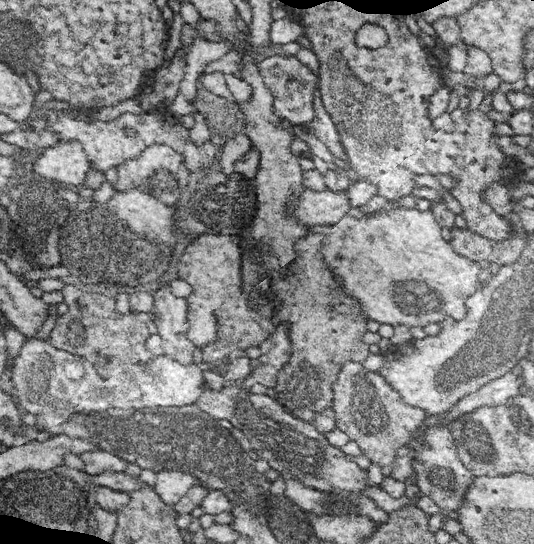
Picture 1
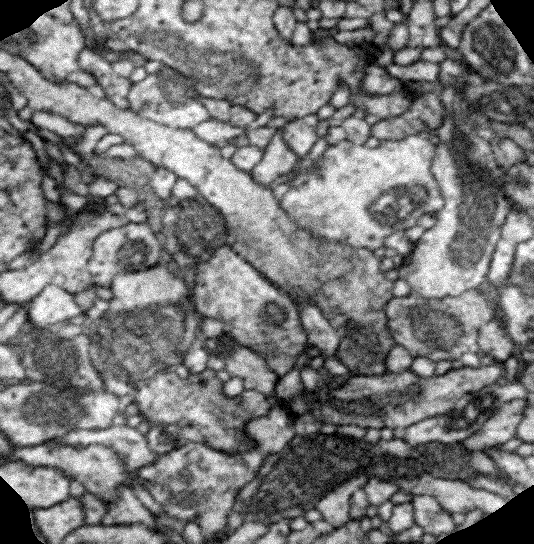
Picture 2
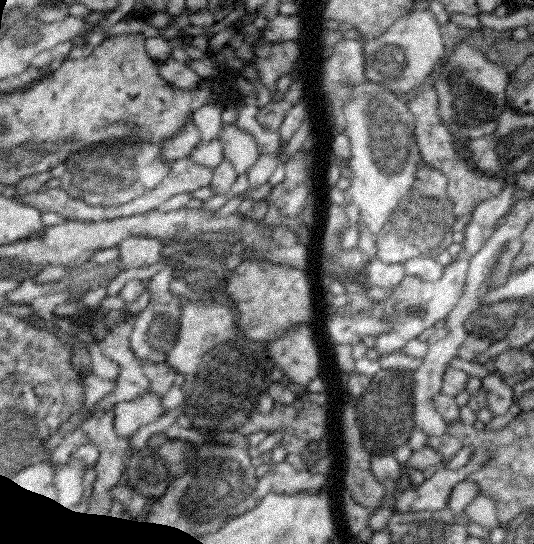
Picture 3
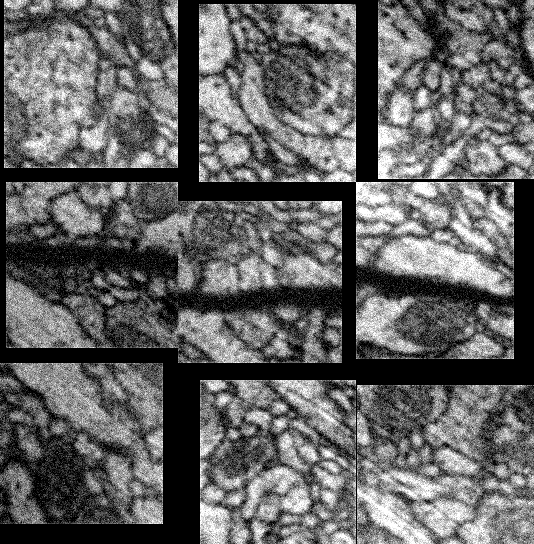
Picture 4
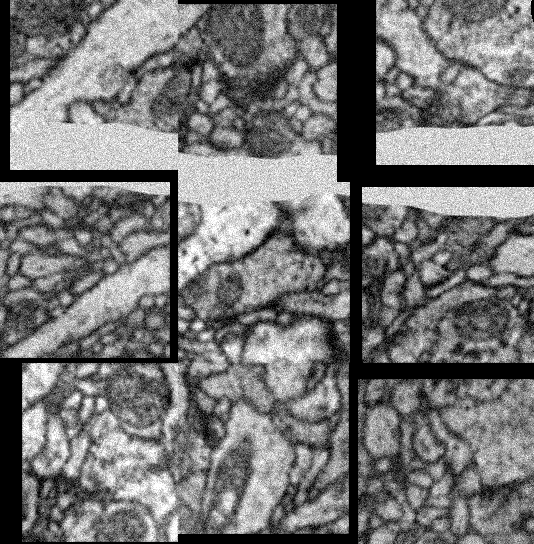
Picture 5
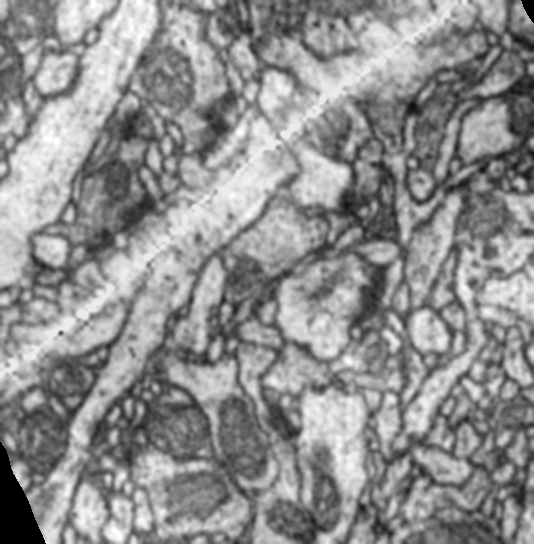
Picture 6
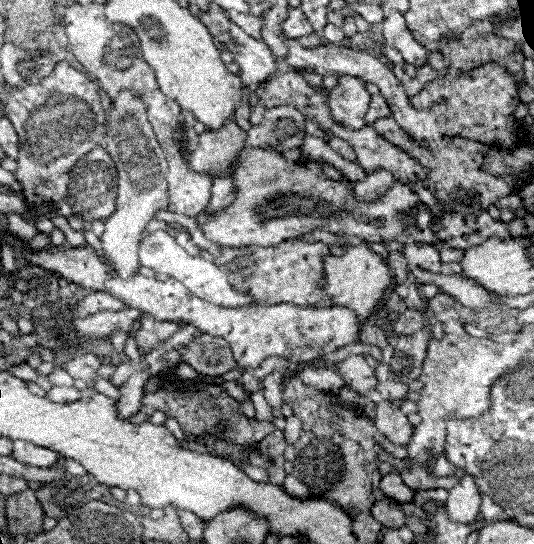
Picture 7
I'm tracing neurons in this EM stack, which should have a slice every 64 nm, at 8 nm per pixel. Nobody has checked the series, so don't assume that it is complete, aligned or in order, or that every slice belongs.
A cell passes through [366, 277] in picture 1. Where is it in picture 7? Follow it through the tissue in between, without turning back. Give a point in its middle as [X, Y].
[190, 69]

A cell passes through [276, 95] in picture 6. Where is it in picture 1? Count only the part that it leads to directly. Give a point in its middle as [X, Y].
[66, 161]

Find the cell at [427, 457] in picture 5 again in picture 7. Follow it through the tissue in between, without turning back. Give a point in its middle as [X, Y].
[378, 108]

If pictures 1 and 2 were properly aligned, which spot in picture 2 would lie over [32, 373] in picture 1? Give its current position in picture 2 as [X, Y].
[163, 488]

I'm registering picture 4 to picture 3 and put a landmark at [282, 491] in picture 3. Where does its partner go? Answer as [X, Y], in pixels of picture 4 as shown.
[75, 319]

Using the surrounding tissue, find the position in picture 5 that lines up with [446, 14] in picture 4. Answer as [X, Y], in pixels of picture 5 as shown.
[522, 508]

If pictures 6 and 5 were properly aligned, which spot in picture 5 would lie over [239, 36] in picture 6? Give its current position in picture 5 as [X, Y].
[319, 27]

